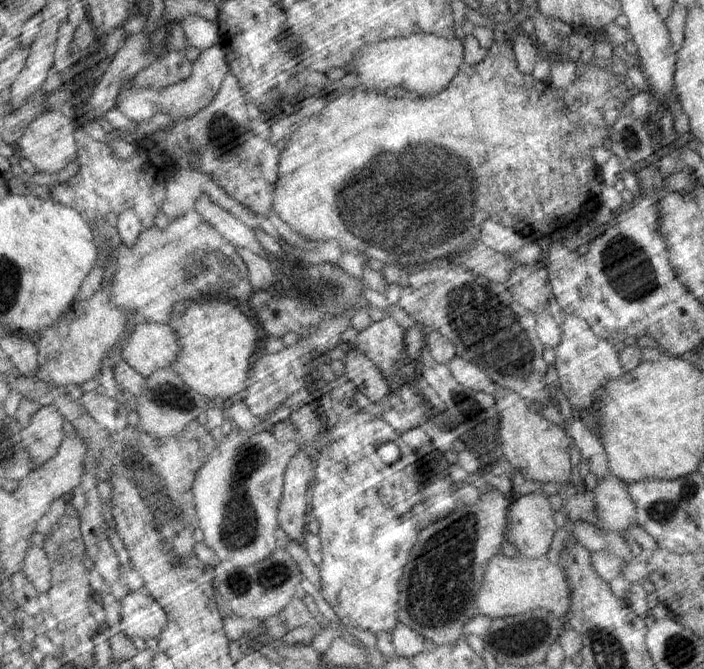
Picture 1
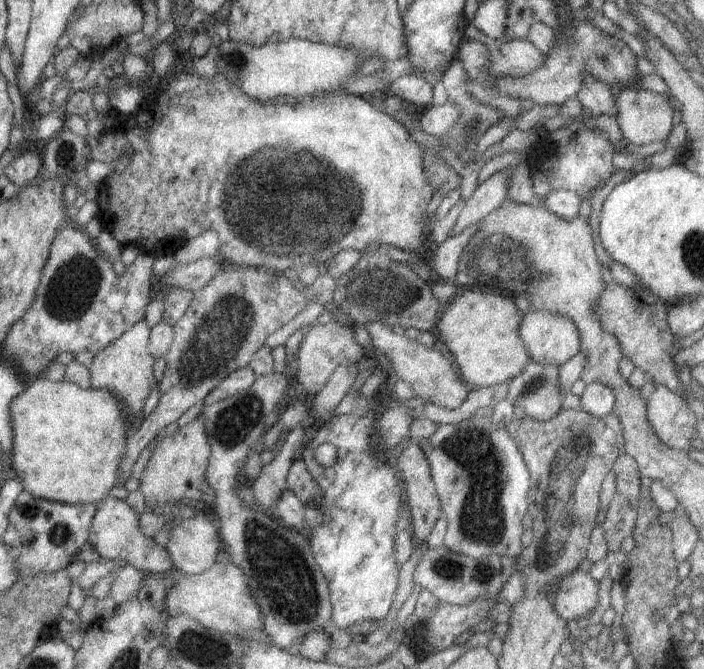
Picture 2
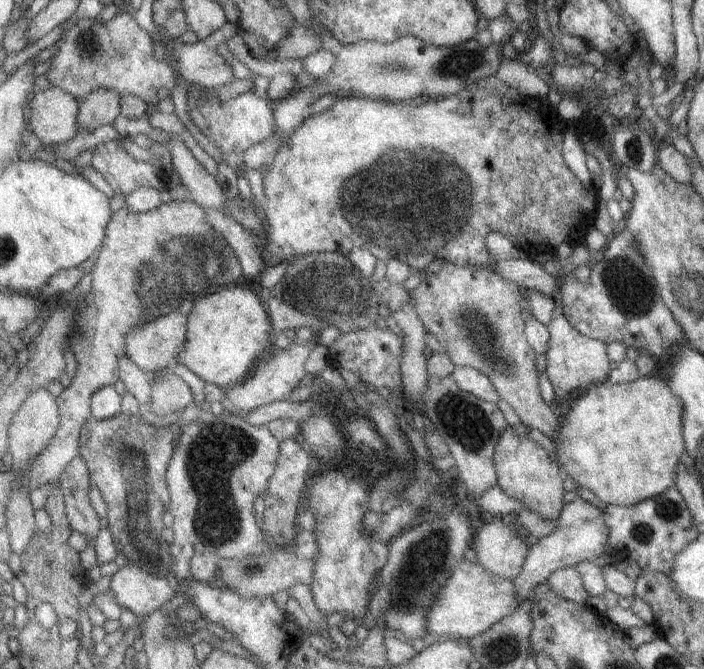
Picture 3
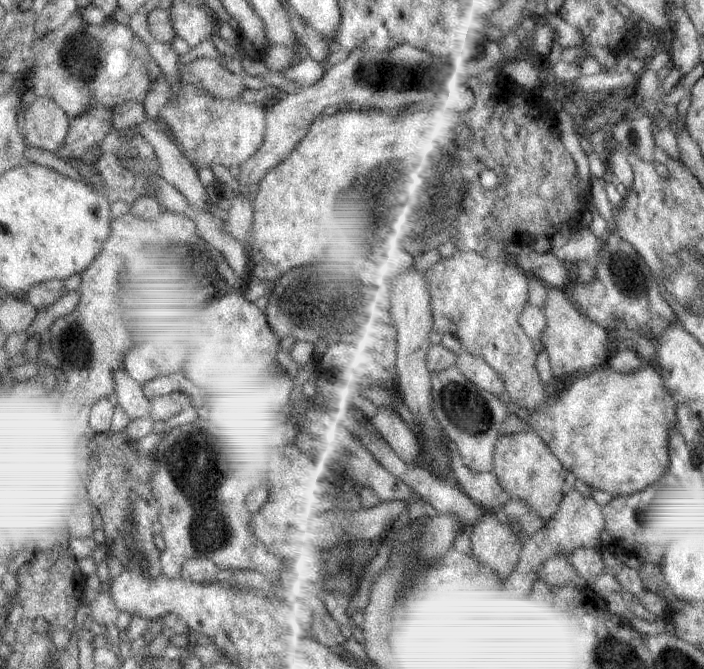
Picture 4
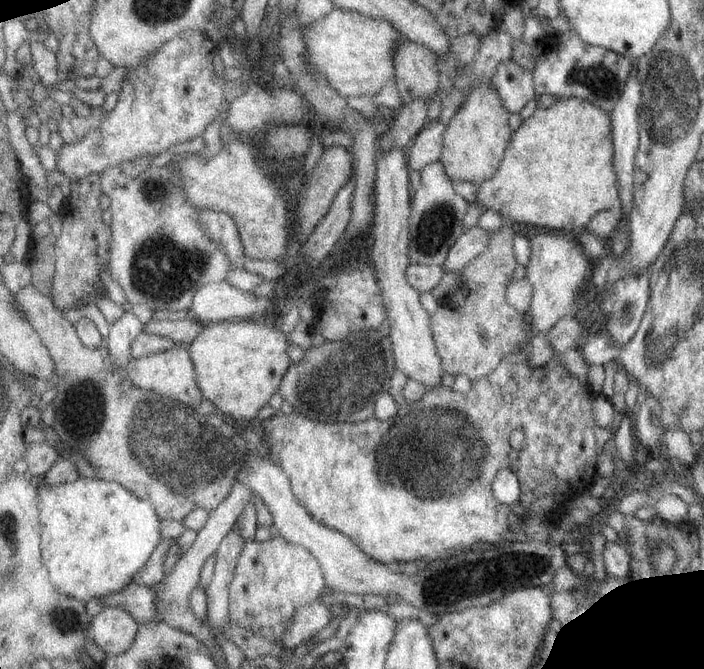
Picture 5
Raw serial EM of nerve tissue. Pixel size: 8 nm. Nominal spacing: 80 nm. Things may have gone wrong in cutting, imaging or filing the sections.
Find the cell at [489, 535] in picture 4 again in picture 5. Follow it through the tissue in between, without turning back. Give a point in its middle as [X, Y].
[416, 70]

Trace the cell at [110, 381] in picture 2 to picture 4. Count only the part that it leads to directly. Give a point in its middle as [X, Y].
[574, 344]

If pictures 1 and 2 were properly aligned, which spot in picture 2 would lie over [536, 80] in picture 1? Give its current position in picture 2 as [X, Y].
[149, 94]

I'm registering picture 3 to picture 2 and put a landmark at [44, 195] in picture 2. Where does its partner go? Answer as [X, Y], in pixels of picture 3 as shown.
[659, 195]

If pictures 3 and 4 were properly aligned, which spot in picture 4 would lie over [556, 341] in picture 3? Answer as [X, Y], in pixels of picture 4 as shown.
[558, 331]

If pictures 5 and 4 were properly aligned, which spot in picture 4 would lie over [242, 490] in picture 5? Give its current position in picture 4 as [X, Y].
[203, 225]

